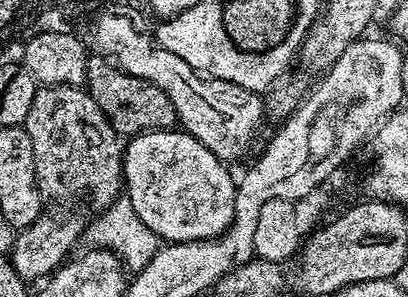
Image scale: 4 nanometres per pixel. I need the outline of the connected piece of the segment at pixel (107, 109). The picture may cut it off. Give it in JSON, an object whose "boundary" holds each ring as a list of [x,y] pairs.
{"boundary":[[[98,52],[92,53],[87,59],[85,89],[93,96],[97,108],[101,108],[101,112],[107,115],[109,124],[120,136],[145,134],[149,130],[169,130],[176,125],[173,104],[165,92],[157,88],[157,84],[149,84],[149,80],[141,80],[125,73]]]}

